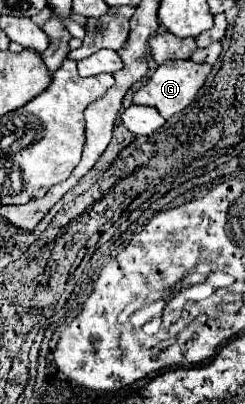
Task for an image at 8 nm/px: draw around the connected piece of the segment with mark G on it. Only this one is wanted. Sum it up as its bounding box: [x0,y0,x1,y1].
[134,60,212,120]

